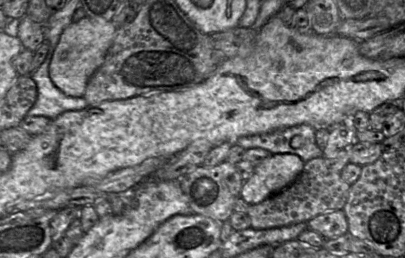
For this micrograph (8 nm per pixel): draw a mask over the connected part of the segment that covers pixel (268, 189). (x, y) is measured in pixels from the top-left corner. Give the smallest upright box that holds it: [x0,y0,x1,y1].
[240,154,304,205]

